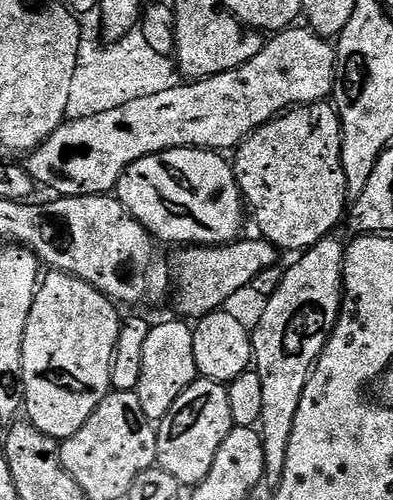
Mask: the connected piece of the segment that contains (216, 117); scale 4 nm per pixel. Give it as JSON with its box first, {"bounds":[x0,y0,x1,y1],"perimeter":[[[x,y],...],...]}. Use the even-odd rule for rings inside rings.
{"bounds":[26,25,337,196],"perimeter":[[[292,25],[264,42],[261,53],[245,65],[208,79],[187,81],[165,93],[139,97],[120,108],[96,116],[68,118],[37,150],[26,156],[27,172],[40,188],[48,187],[56,196],[109,195],[118,188],[119,178],[141,157],[178,147],[202,147],[208,151],[230,152],[261,125],[277,119],[293,107],[324,102],[332,94],[337,68],[335,48],[328,40],[303,25]]]}

